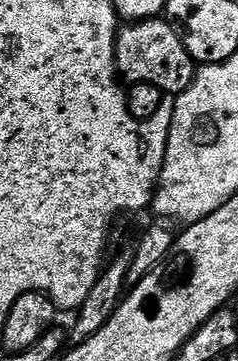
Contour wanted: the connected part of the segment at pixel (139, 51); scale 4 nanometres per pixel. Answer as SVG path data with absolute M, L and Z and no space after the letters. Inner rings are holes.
M157 17L132 21L117 30L116 70L125 84L158 85L165 96L175 97L181 95L194 81L198 64L190 57L175 26L167 18Z

